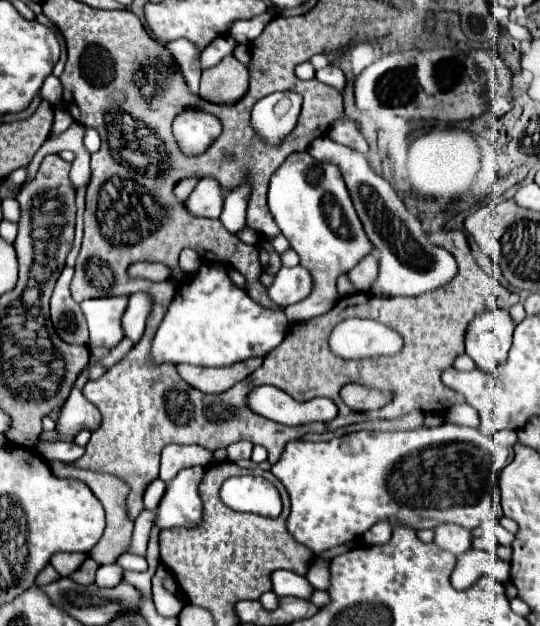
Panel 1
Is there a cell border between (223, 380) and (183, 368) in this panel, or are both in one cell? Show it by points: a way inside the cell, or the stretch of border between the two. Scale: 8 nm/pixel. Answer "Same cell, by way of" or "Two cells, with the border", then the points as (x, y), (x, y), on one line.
Same cell, by way of (207, 380)

